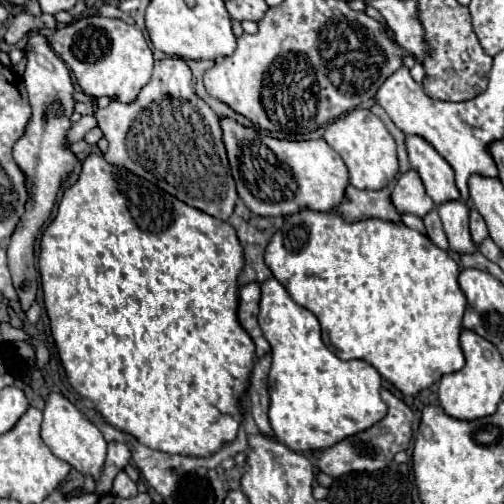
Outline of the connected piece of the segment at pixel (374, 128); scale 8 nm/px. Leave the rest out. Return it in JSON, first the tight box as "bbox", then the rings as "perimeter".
{"bbox":[323,109,399,191],"perimeter":[[[355,109],[347,113],[345,117],[331,121],[325,129],[323,139],[341,155],[345,161],[349,175],[351,175],[351,185],[359,189],[369,189],[369,191],[379,191],[387,187],[397,171],[399,171],[399,161],[397,161],[397,149],[395,141],[385,129],[383,121],[373,115],[369,109]]]}

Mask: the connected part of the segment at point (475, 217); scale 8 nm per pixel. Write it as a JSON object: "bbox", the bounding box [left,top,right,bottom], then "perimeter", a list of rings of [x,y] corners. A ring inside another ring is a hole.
{"bbox":[471,209,489,245],"perimeter":[[[471,209],[471,239],[473,239],[473,243],[479,245],[487,235],[489,235],[489,231],[487,231],[483,217],[479,215],[479,211]]]}

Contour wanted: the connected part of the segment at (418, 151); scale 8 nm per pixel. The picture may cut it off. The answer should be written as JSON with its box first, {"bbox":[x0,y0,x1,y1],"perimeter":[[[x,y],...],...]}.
{"bbox":[405,135,459,203],"perimeter":[[[407,135],[405,147],[413,169],[419,173],[427,195],[437,203],[445,203],[451,199],[459,199],[459,191],[455,187],[455,175],[451,165],[435,151],[435,147],[419,135]]]}

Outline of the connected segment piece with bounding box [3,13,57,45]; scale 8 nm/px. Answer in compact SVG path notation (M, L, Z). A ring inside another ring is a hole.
M19 13L19 15L15 15L11 19L9 29L7 29L3 39L5 39L7 45L19 45L29 31L35 31L35 29L55 29L55 27L57 27L57 21L55 21L53 15L33 17L33 15L27 15L27 13Z

